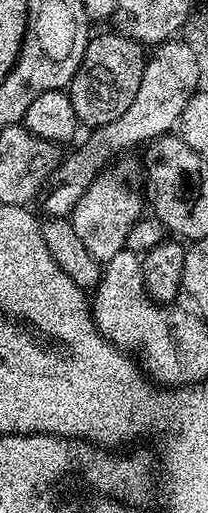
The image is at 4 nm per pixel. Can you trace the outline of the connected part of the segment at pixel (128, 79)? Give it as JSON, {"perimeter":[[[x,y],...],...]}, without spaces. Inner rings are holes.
{"perimeter":[[[109,30],[101,36],[93,35],[86,46],[86,54],[78,66],[78,74],[66,89],[70,102],[74,102],[74,114],[85,129],[101,128],[106,122],[114,122],[134,102],[138,86],[142,86],[142,74],[146,63],[145,45],[121,32]]]}

